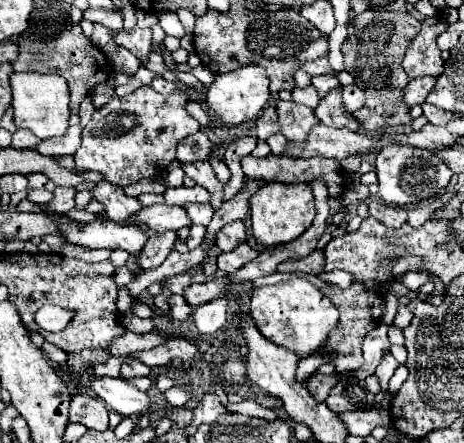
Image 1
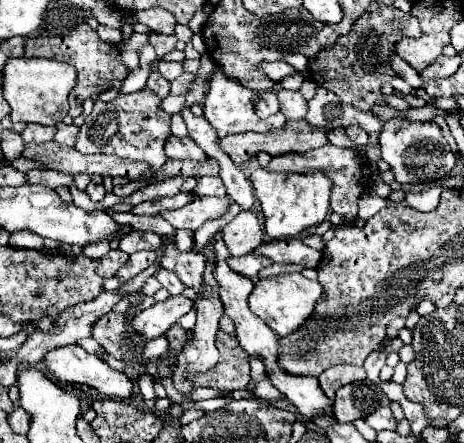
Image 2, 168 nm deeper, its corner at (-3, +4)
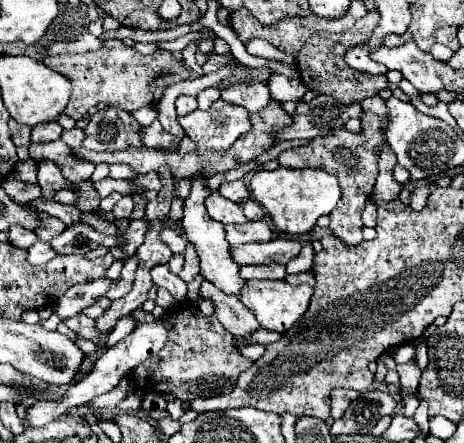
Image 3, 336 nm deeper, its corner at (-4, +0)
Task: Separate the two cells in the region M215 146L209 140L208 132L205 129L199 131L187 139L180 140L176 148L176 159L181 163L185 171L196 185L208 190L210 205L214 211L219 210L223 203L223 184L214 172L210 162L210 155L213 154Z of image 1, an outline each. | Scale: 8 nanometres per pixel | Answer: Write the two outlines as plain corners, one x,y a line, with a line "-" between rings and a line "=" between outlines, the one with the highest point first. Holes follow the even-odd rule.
205,129
199,131
187,139
180,140
176,148
176,159
183,164
194,164
204,160
210,161
210,155
213,154
215,146
209,140
208,132
=
208,160
195,162
194,164
183,164
181,168
185,171
186,176
189,176
196,185
208,190
210,195
210,205
214,211
219,210
223,203
223,184
219,177
214,172
212,164

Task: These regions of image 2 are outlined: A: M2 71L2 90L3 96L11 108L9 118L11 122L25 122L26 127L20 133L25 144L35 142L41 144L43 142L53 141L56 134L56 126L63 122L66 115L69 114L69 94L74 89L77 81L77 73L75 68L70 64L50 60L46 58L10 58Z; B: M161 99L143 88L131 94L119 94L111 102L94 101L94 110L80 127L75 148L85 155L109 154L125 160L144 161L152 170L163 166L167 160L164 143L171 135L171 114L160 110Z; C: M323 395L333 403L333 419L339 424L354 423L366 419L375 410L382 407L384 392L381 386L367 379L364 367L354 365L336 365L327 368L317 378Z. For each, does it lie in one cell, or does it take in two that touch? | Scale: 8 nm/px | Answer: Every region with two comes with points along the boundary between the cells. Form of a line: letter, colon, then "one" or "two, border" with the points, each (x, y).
A: two, border (26, 123), (34, 122), (55, 126)
B: one
C: two, border (366, 380), (342, 385), (335, 392), (332, 402)

